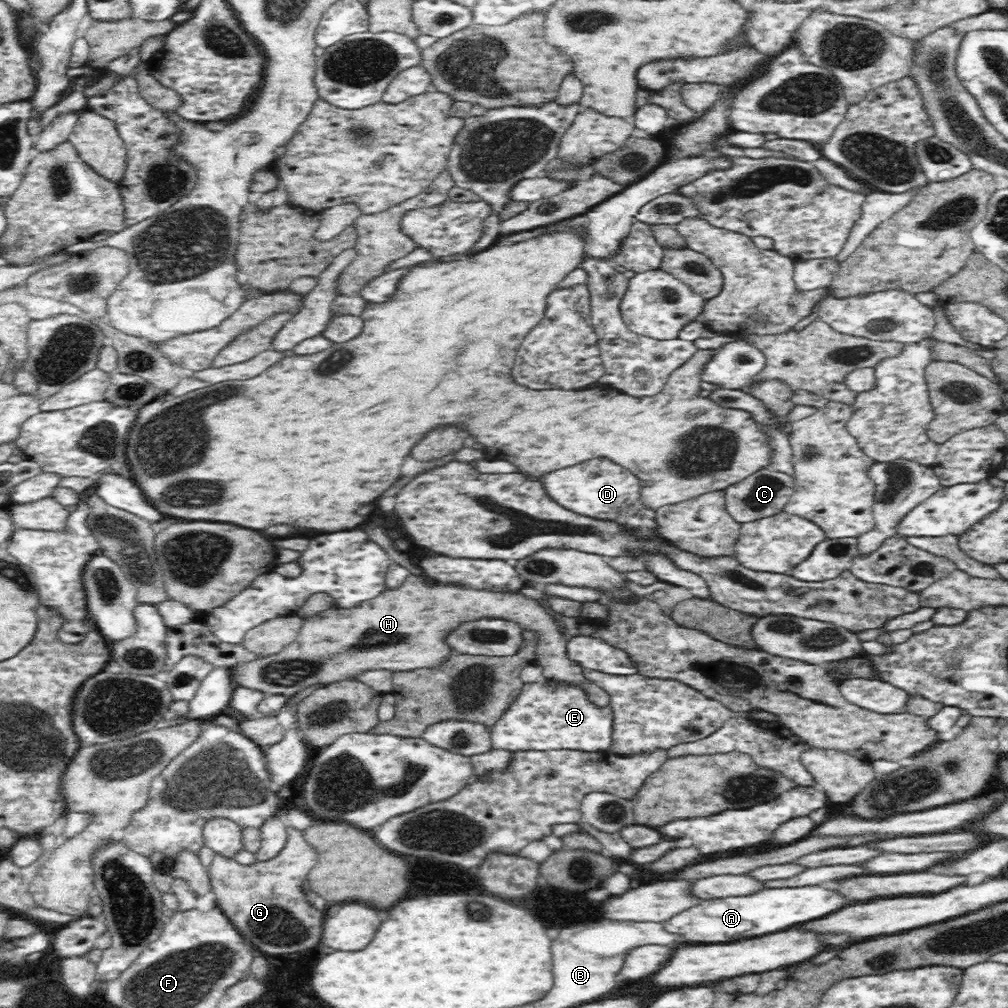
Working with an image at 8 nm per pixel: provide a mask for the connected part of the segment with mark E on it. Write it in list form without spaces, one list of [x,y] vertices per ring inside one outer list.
[[[559,681],[526,683],[515,699],[505,708],[500,720],[491,729],[491,747],[494,750],[581,750],[608,751],[614,734],[614,713],[610,706],[591,704],[584,687]]]

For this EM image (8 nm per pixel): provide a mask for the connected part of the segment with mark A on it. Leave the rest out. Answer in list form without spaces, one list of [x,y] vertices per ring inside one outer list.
[[[804,886],[804,888],[770,888],[760,890],[748,896],[730,896],[730,898],[714,898],[704,900],[688,910],[672,916],[662,927],[670,934],[678,934],[686,942],[732,942],[742,938],[756,938],[772,932],[786,930],[790,926],[822,918],[838,908],[846,906],[846,902],[834,892],[820,886]]]

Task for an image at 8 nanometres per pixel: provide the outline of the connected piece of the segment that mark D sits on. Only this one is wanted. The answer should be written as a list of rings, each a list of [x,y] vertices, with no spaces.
[[[594,458],[568,469],[548,472],[542,475],[539,481],[546,496],[569,513],[600,522],[613,522],[639,542],[670,543],[660,533],[659,522],[656,519],[657,510],[644,505],[643,498],[640,497],[642,485],[638,480],[630,471],[616,465],[615,462],[610,462],[608,458]]]

